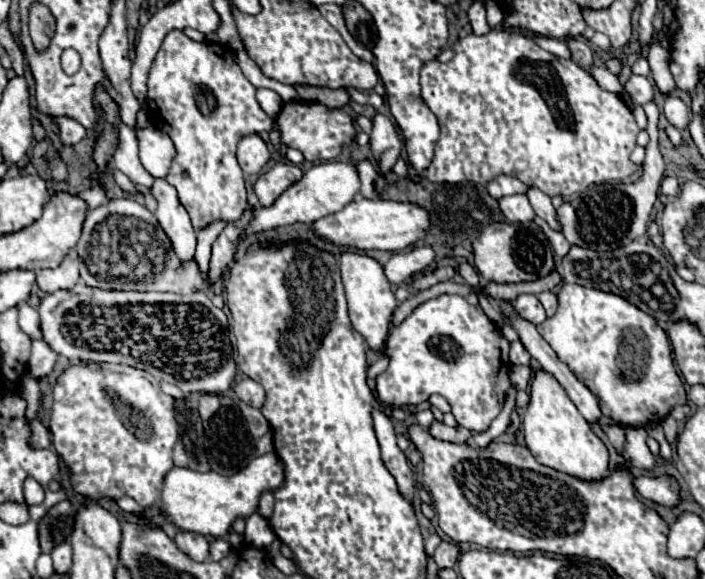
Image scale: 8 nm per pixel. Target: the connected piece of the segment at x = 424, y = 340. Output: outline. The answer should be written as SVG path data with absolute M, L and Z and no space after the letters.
M439 296L439 298L433 298L433 300L427 300L423 304L419 304L399 326L391 328L389 330L389 336L385 340L385 348L383 348L383 354L389 356L389 366L387 370L377 376L377 398L381 400L383 406L397 406L397 408L403 408L403 406L411 406L411 404L421 404L425 400L429 400L431 394L441 394L449 404L451 404L451 412L457 420L459 426L471 430L471 432L483 432L489 428L489 424L493 422L493 418L497 418L497 414L501 412L501 406L505 402L505 394L509 390L509 342L503 338L503 334L499 332L499 328L485 316L485 312L481 310L481 306L471 306L463 296Z

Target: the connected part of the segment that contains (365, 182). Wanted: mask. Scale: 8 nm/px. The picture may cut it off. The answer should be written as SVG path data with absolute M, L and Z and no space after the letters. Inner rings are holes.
M369 160L357 162L357 172L359 172L359 178L361 178L361 196L373 198L375 196L375 182L377 182L379 174L375 172L375 168L371 166Z

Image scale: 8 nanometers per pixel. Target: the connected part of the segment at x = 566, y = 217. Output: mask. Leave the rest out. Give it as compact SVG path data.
M649 102L643 106L647 112L647 132L649 132L649 144L647 144L647 168L643 176L633 184L601 184L593 186L591 190L573 196L571 200L565 200L559 206L559 220L563 226L563 236L569 240L569 244L585 246L589 250L597 252L609 252L617 250L621 246L631 244L635 238L643 236L647 232L647 224L651 218L653 204L659 196L659 182L663 178L663 156L659 152L657 144L657 122L659 122L659 108L655 102Z

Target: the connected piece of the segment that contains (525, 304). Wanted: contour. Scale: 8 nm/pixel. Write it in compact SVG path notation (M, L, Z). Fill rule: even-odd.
M521 294L517 300L515 300L515 310L517 314L521 314L521 318L533 322L533 324L541 324L547 316L545 316L545 310L541 306L541 302L537 300L537 296L531 296L531 294Z

